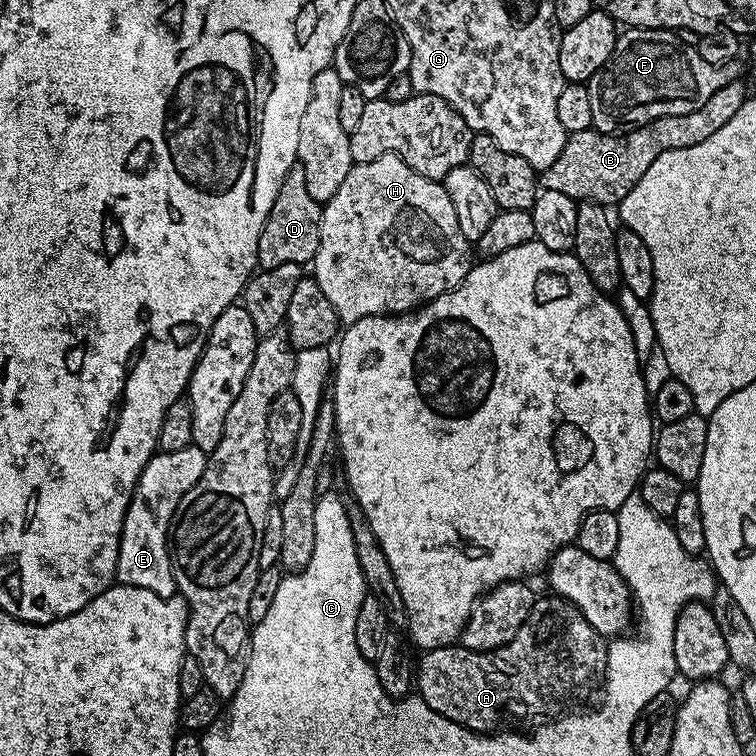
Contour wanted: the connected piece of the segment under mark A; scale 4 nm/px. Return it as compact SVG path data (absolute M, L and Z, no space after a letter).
M548 594L548 597L537 599L534 607L530 610L530 618L526 618L526 622L522 622L522 630L518 630L518 634L514 634L514 638L510 638L510 642L506 642L506 646L495 648L492 652L482 652L472 646L461 646L459 643L450 642L441 648L430 648L423 653L424 656L414 668L414 688L415 691L424 699L426 706L430 706L430 710L434 710L438 714L442 714L446 718L450 718L454 722L458 722L462 726L466 726L472 732L495 732L503 729L505 726L516 726L519 720L532 720L539 712L548 712L551 708L556 708L575 688L580 688L583 684L588 684L596 675L603 673L608 666L608 644L605 637L600 635L598 630L594 630L594 626L590 626L590 622L586 622L586 618L578 609L568 600L562 600L555 594Z

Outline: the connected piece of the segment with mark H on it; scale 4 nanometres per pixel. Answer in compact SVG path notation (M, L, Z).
M383 156L374 162L353 163L350 174L346 174L342 186L338 186L338 194L334 194L334 198L326 201L320 213L320 241L314 261L314 267L316 267L314 278L318 282L318 286L322 286L322 294L326 294L326 298L330 298L330 306L334 306L334 310L345 325L358 322L367 316L387 316L413 311L427 304L429 300L457 288L466 278L473 263L473 245L466 238L466 234L462 234L462 229L458 226L458 214L454 214L454 202L450 202L450 194L446 194L443 183L418 174L401 156Z

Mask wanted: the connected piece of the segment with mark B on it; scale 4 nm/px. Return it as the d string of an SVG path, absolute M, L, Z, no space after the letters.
M738 79L722 86L718 94L710 94L710 98L706 98L698 110L690 110L690 114L654 118L654 122L646 122L619 134L598 132L593 127L571 133L562 146L562 154L554 158L554 166L543 169L543 187L558 190L558 194L566 194L577 202L593 200L594 203L605 206L619 205L620 200L630 194L638 178L650 170L650 162L654 162L654 158L670 150L698 146L698 142L706 142L714 130L726 126L726 122L730 122L730 118L742 110L746 99L744 83L743 79Z

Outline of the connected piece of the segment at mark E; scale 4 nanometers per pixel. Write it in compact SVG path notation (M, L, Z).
M196 443L182 450L157 451L148 459L134 486L126 518L122 522L116 567L116 580L119 583L138 586L142 590L154 590L154 594L159 596L177 595L170 555L170 529L176 519L178 502L182 502L186 490L190 490L190 486L202 478L207 461L208 453Z

